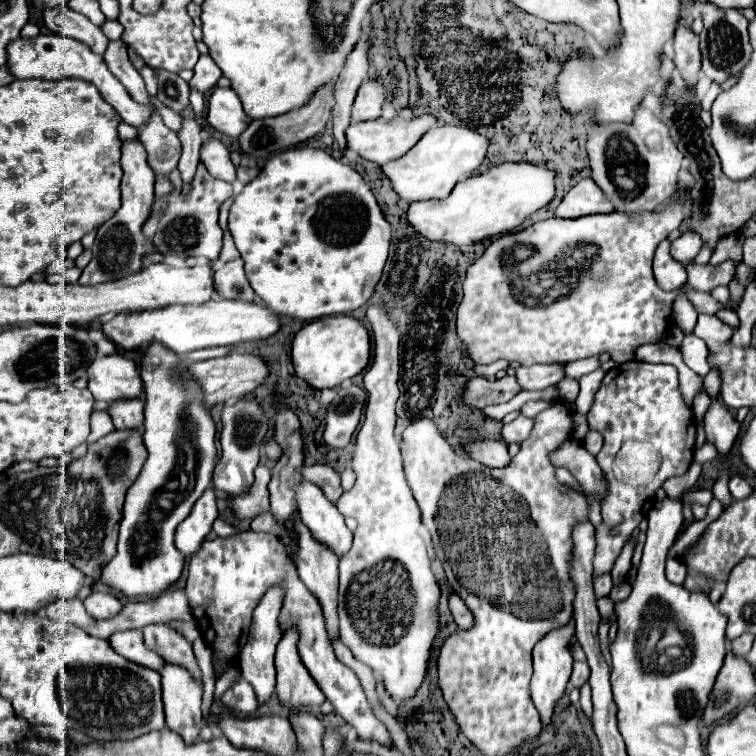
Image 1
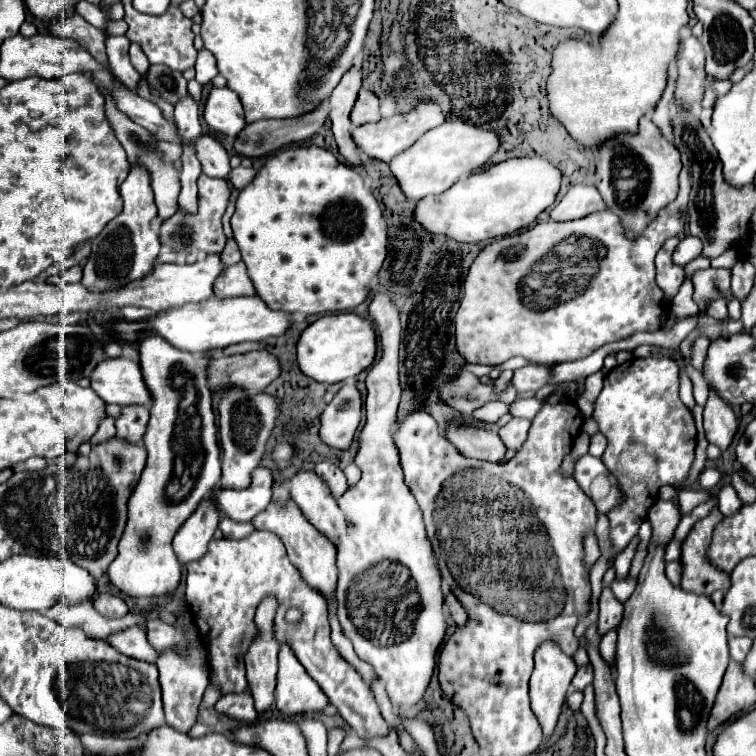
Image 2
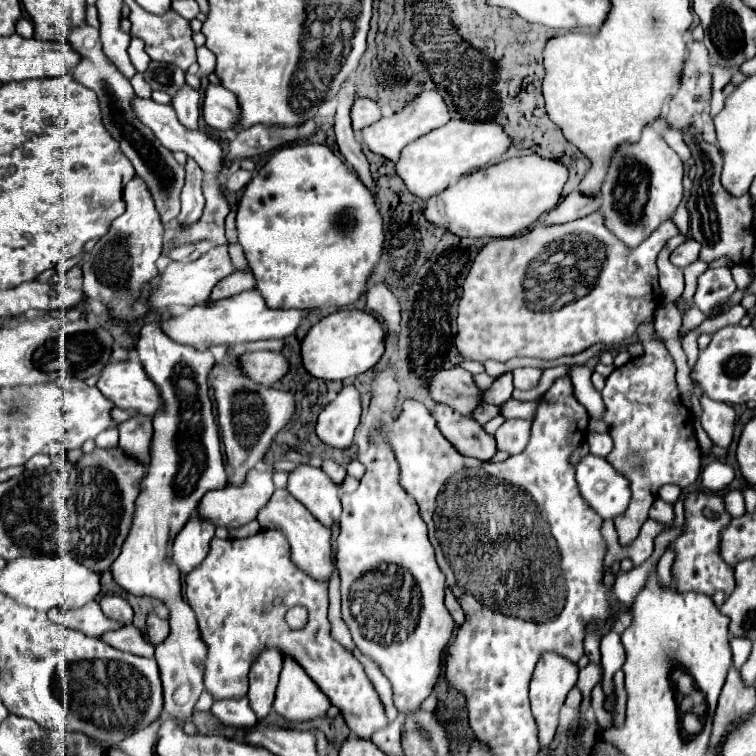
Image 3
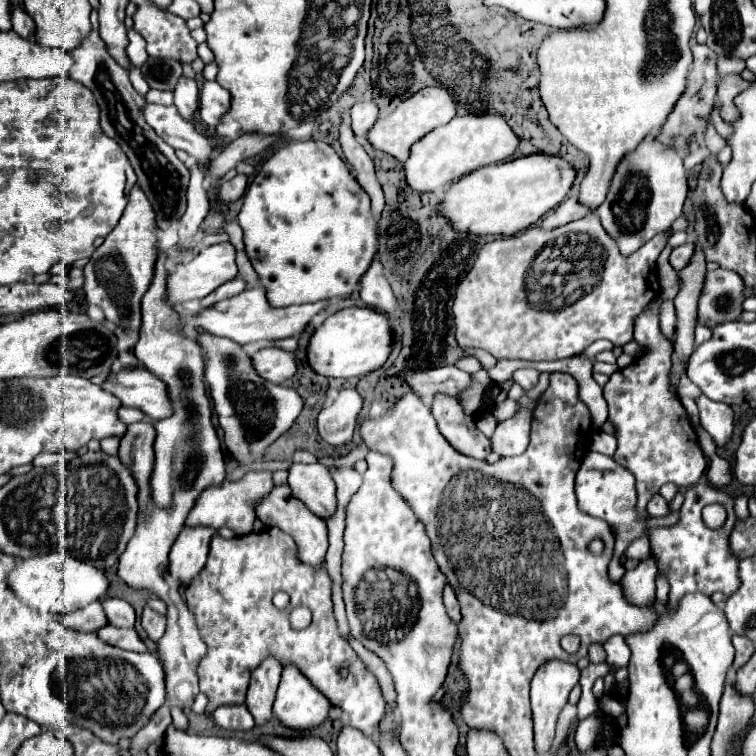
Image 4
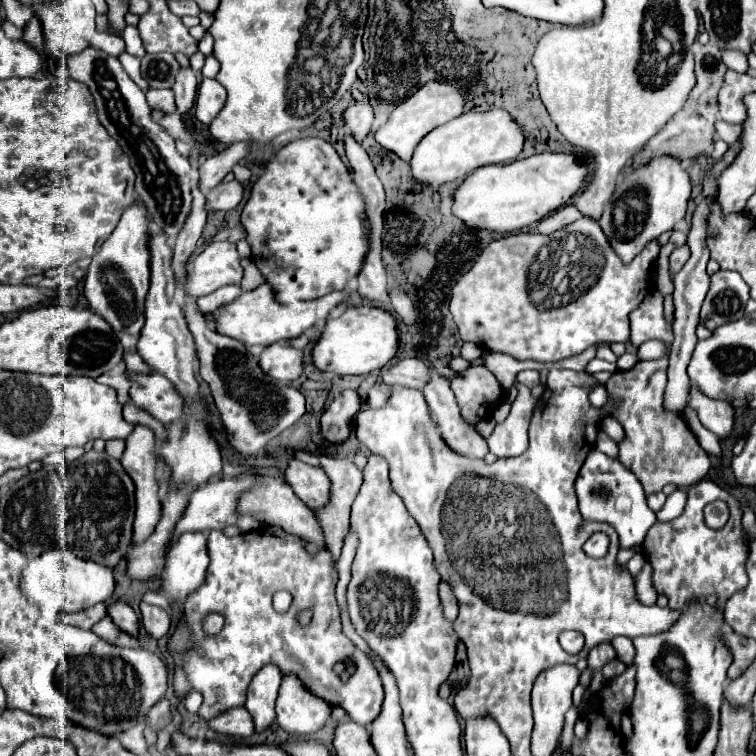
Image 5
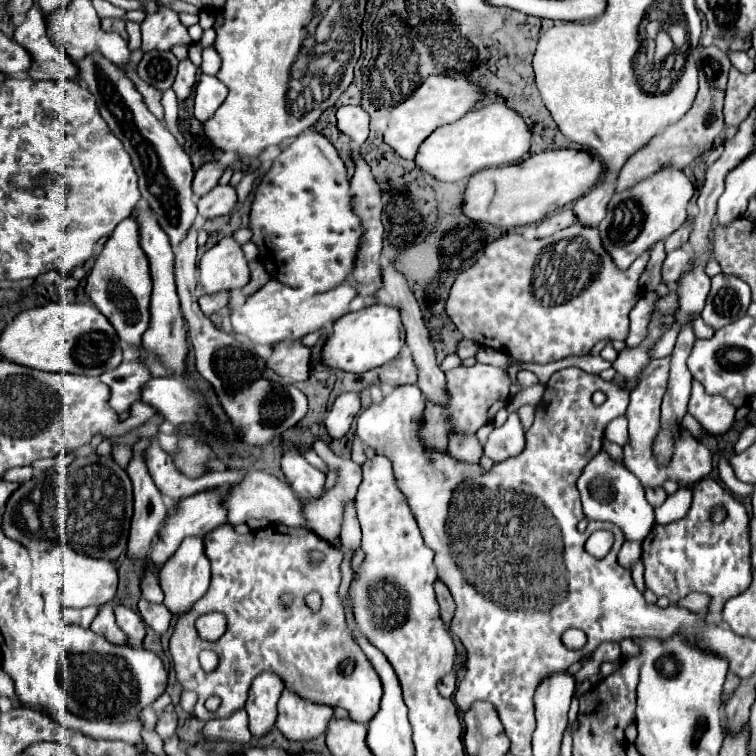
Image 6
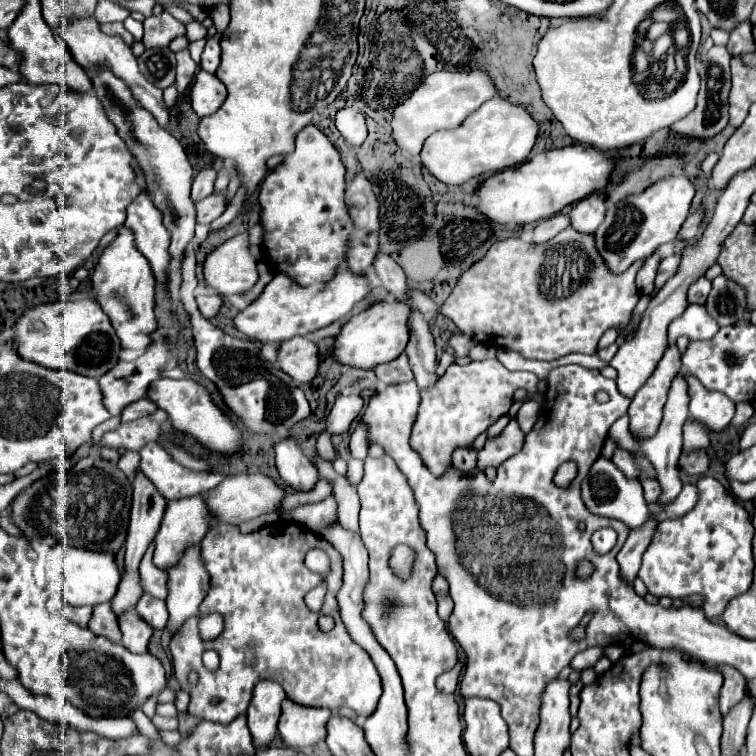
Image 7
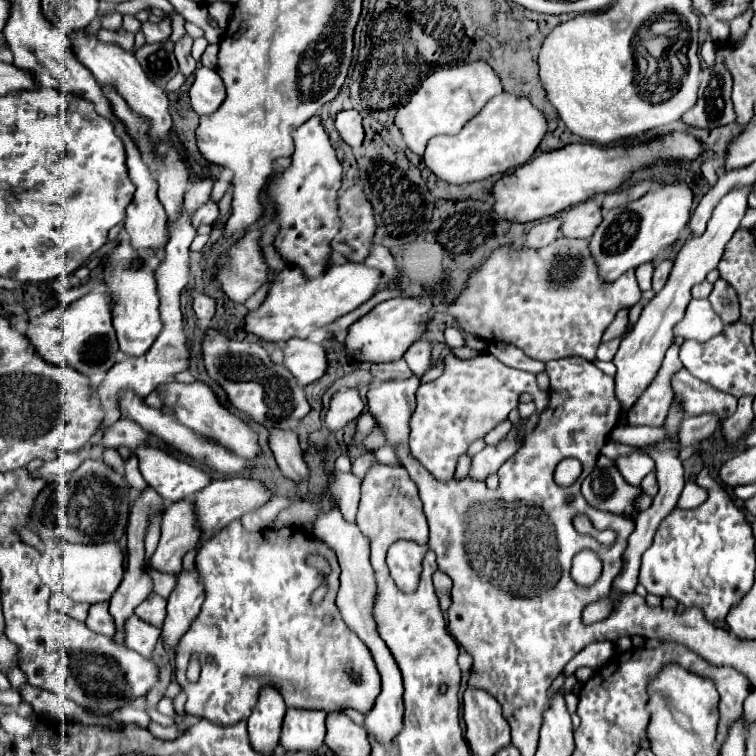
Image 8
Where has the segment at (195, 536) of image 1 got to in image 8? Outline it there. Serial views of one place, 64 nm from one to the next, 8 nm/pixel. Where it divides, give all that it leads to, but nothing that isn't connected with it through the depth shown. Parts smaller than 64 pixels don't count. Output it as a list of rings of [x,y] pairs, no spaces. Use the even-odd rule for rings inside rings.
[[[196,568],[192,572],[180,572],[178,586],[168,598],[168,616],[162,626],[162,642],[168,648],[176,648],[180,636],[188,632],[192,620],[198,616],[204,602],[204,590],[196,574]]]

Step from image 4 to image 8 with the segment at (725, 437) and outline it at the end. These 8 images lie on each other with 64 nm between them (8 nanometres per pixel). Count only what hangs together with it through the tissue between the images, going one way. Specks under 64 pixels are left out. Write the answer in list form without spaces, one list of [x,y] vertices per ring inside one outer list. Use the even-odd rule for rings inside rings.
[[[684,368],[672,376],[672,390],[674,398],[678,400],[680,408],[686,416],[698,416],[706,412],[714,412],[720,420],[728,418],[736,410],[736,398],[728,396],[726,392],[716,392],[710,384],[696,380]]]

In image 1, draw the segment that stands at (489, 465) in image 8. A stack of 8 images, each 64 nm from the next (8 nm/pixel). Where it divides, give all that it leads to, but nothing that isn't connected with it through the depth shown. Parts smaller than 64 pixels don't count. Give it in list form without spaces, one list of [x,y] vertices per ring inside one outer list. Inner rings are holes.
[[[518,416],[516,420],[512,420],[510,424],[506,424],[502,428],[502,438],[506,444],[520,444],[528,438],[530,430],[532,430],[532,424],[534,420],[532,418],[526,418],[526,416]]]

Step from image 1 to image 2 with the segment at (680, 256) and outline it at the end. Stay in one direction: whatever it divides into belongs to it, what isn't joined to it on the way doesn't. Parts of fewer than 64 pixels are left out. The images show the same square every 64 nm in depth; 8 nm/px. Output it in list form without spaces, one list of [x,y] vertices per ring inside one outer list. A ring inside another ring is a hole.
[[[684,236],[682,242],[676,246],[676,250],[674,250],[674,254],[672,254],[672,260],[674,260],[674,264],[678,264],[678,266],[686,266],[690,260],[698,258],[700,252],[702,252],[700,240],[694,238],[694,236]]]

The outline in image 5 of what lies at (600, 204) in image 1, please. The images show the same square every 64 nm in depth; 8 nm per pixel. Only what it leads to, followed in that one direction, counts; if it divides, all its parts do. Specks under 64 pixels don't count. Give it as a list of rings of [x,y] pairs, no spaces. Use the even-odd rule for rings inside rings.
[[[568,204],[568,206],[564,206],[564,208],[548,214],[546,218],[542,218],[542,220],[538,222],[536,230],[538,230],[540,234],[552,234],[552,232],[556,232],[556,230],[560,230],[560,228],[576,222],[578,218],[582,218],[582,214],[576,210],[574,204]]]

